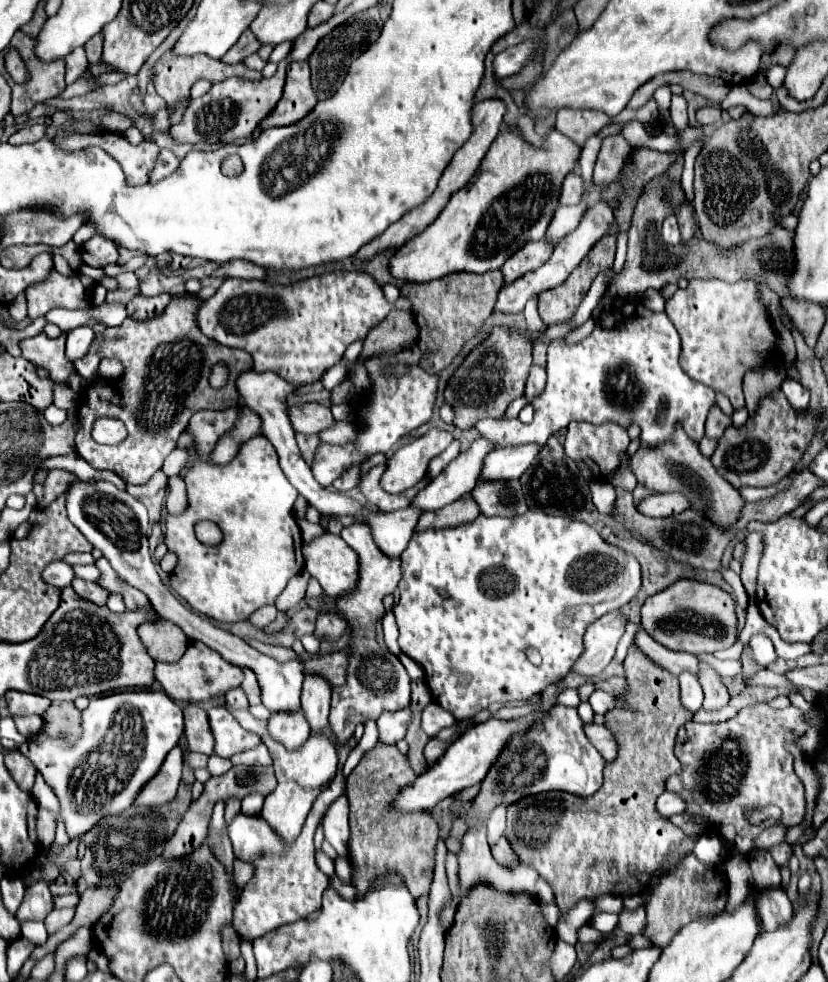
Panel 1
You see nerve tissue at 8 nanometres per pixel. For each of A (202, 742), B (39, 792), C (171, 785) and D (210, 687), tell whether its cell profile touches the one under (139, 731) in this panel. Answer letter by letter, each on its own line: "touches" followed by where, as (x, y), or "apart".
A: touches (183, 721)
B: touches (52, 790)
C: touches (155, 774)
D: touches (168, 695)

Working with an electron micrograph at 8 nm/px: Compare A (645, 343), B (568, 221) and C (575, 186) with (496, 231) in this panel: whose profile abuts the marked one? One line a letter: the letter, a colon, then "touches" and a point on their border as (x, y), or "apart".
A: apart
B: touches (551, 221)
C: touches (562, 185)

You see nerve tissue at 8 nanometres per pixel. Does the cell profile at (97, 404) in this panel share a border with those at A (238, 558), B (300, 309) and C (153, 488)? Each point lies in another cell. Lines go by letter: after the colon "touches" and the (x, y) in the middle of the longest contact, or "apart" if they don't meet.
A: touches (209, 410)
B: touches (218, 341)
C: touches (146, 481)

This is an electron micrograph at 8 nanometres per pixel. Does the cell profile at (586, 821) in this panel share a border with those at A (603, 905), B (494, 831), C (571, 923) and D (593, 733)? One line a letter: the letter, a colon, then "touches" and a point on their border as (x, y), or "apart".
A: touches (607, 894)
B: touches (506, 820)
C: touches (576, 903)
D: touches (616, 740)

